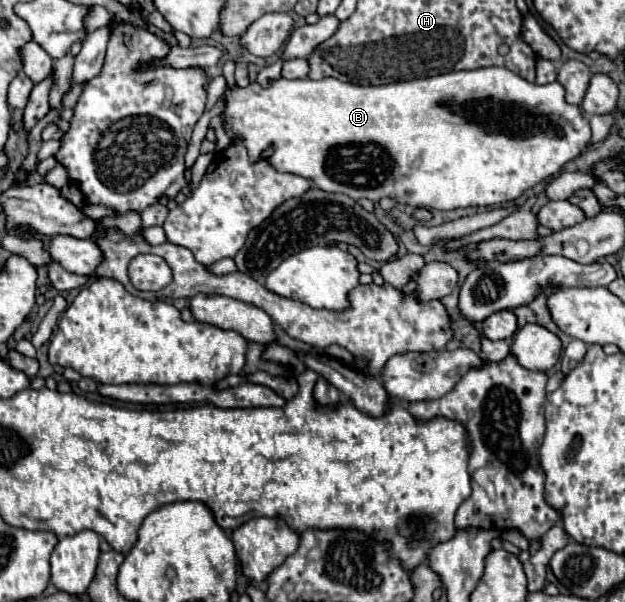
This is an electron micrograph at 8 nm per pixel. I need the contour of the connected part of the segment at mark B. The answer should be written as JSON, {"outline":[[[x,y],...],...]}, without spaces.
{"outline":[[[482,67],[474,71],[452,71],[436,77],[426,79],[410,79],[390,85],[354,85],[346,81],[338,81],[334,77],[326,77],[320,81],[312,79],[294,79],[288,81],[284,77],[270,81],[268,87],[260,83],[250,83],[248,87],[226,87],[224,95],[220,97],[224,103],[222,111],[222,127],[228,135],[240,137],[240,143],[248,149],[250,163],[258,163],[262,153],[268,147],[274,147],[268,163],[272,169],[280,173],[292,173],[304,179],[310,179],[322,191],[344,193],[352,199],[370,199],[380,201],[382,197],[392,197],[398,203],[412,205],[412,207],[432,207],[432,209],[458,209],[458,207],[478,207],[478,205],[504,205],[518,199],[526,189],[532,189],[536,183],[548,179],[550,175],[558,173],[560,167],[572,159],[576,159],[590,143],[590,123],[580,111],[578,105],[568,105],[564,99],[564,87],[554,81],[548,85],[528,83],[526,79],[518,77],[516,73],[508,71],[506,67]]]}

